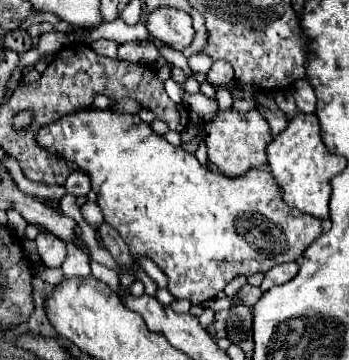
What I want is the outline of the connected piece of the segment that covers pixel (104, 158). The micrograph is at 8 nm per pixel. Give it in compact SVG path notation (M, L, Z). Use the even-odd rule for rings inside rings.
M109 110L69 114L39 128L37 142L89 174L105 222L121 234L133 256L149 256L165 272L169 278L167 290L175 298L185 298L191 304L215 298L237 276L267 272L281 262L299 262L305 248L321 236L321 220L293 210L283 200L281 186L269 170L249 170L239 178L211 172L191 152L173 148L163 136L157 136L139 116Z

